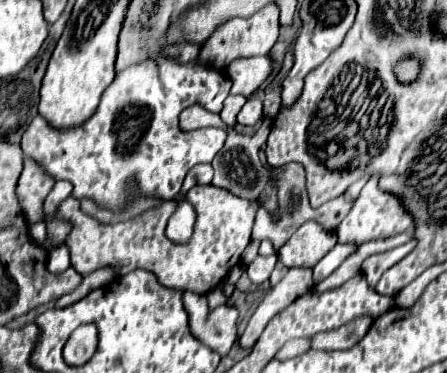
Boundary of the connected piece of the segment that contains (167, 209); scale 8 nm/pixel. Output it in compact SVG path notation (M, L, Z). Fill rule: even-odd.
M213 184L191 188L185 200L191 202L197 212L195 232L187 244L175 244L165 236L167 220L171 218L173 208L177 206L175 202L163 202L155 210L149 210L149 214L141 214L131 222L113 224L113 226L103 226L97 220L83 214L79 210L79 200L75 198L61 202L57 206L57 216L73 226L65 238L65 246L71 252L71 266L81 276L87 276L103 266L115 266L119 274L127 274L135 268L143 268L157 274L163 286L207 294L217 284L221 284L221 280L227 276L231 266L239 264L241 252L251 240L249 232L253 232L255 214L259 206L263 206L263 202L259 198L255 201L239 198L229 190L217 188Z

